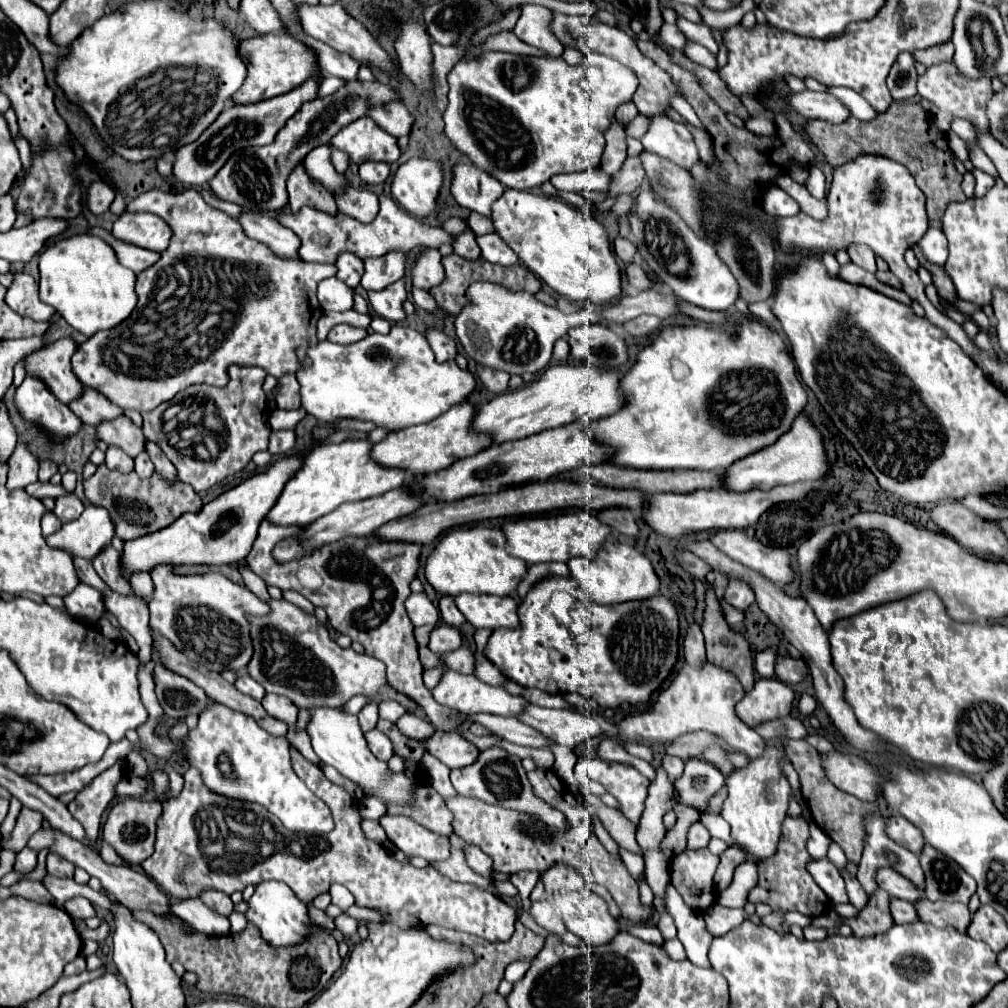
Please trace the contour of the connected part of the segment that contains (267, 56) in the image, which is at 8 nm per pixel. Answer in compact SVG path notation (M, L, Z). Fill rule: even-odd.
M287 32L279 34L267 34L267 36L255 36L251 40L241 42L241 48L247 48L249 52L249 74L243 86L235 94L235 102L239 104L255 104L267 98L275 98L279 94L291 92L295 86L301 86L309 78L319 78L321 68L317 64L317 56L313 48L299 42Z

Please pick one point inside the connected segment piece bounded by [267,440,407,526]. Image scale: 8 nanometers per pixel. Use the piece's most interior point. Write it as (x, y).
(335, 473)

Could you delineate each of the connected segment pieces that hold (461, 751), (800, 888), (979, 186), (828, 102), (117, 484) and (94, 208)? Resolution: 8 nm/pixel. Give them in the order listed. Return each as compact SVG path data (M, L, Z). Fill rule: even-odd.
M437 730L427 742L423 742L427 752L431 752L433 756L437 756L443 764L447 764L449 768L463 768L463 766L471 766L471 762L475 762L475 758L479 758L479 750L477 746L473 746L471 742L467 742L463 736L459 734L447 734Z
M785 818L783 820L783 830L781 830L781 838L779 838L779 846L777 852L773 854L773 858L767 858L763 862L759 862L759 882L757 886L749 892L749 902L757 904L769 904L773 912L789 912L789 910L797 910L809 918L813 916L821 916L827 910L827 896L823 894L823 890L813 882L813 878L807 872L807 862L811 860L805 844L809 838L809 824L807 820L799 818Z
M977 168L973 170L973 176L977 180L977 184L975 184L975 198L983 198L993 188L995 180L993 180L993 176L989 176L989 174L985 174L985 172L977 170Z
M805 90L801 94L791 94L789 106L809 120L825 120L833 124L845 122L851 116L849 108L829 92Z
M105 464L97 466L97 472L85 480L85 496L91 504L103 506L111 512L117 536L121 540L133 540L143 534L157 532L169 524L173 524L181 514L185 512L199 512L201 510L201 498L195 494L195 490L181 480L177 480L173 486L167 486L165 480L159 474L153 474L147 480L137 478L135 472L121 474L115 470L109 470ZM101 484L107 484L107 490L101 492Z
M99 180L99 182L93 182L89 186L89 196L87 196L87 206L93 214L101 214L101 212L107 212L111 202L115 198L115 190L111 188L109 182L105 180Z

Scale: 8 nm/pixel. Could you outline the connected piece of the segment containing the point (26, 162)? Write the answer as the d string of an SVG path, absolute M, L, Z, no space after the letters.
M18 133L14 143L18 149L22 162L21 172L17 176L17 182L21 182L25 172L28 172L29 168L31 168L31 149L29 147L29 142L21 133Z

